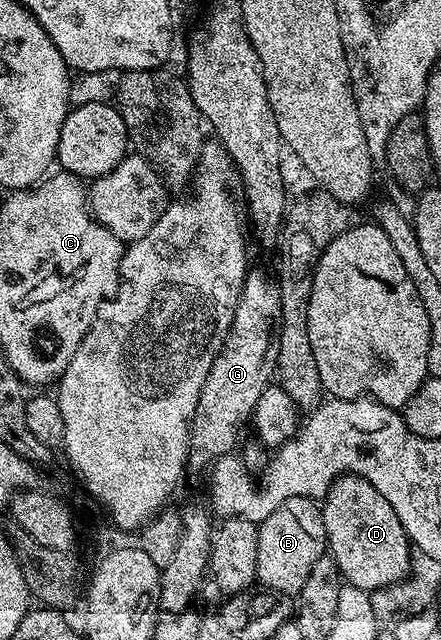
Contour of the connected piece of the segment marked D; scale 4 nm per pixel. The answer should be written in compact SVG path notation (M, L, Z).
M347 474L334 479L325 494L321 516L325 522L328 550L346 584L372 593L392 587L408 576L411 570L409 537L395 509L391 509L387 497L383 497L375 485L358 475Z

